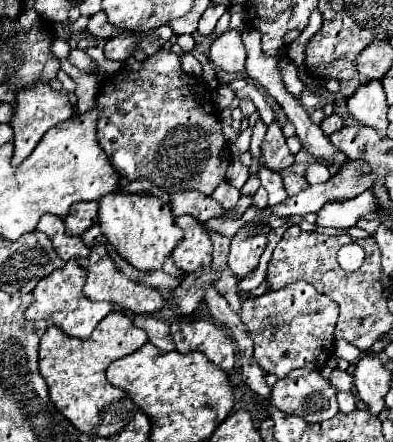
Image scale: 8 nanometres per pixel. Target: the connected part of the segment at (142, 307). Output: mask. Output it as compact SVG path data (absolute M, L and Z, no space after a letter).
M103 244L95 246L91 250L91 256L85 260L79 260L79 264L87 270L87 282L85 282L85 296L89 300L107 300L123 310L129 310L133 314L155 314L165 306L165 300L161 296L159 290L131 282L129 278L125 278L113 264L111 256L107 254L107 248Z

